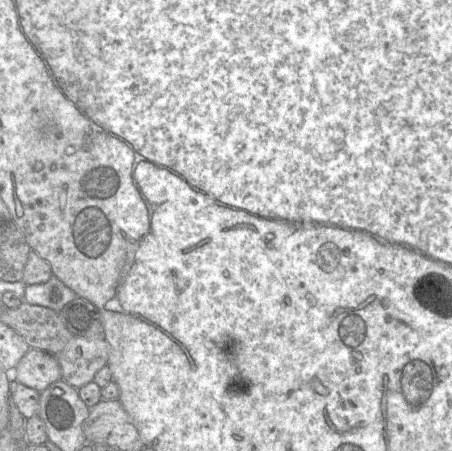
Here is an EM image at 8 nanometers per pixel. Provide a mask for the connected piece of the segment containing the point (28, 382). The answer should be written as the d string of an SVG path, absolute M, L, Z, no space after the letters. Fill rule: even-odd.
M30 348L11 372L12 379L41 392L62 378L55 356Z

